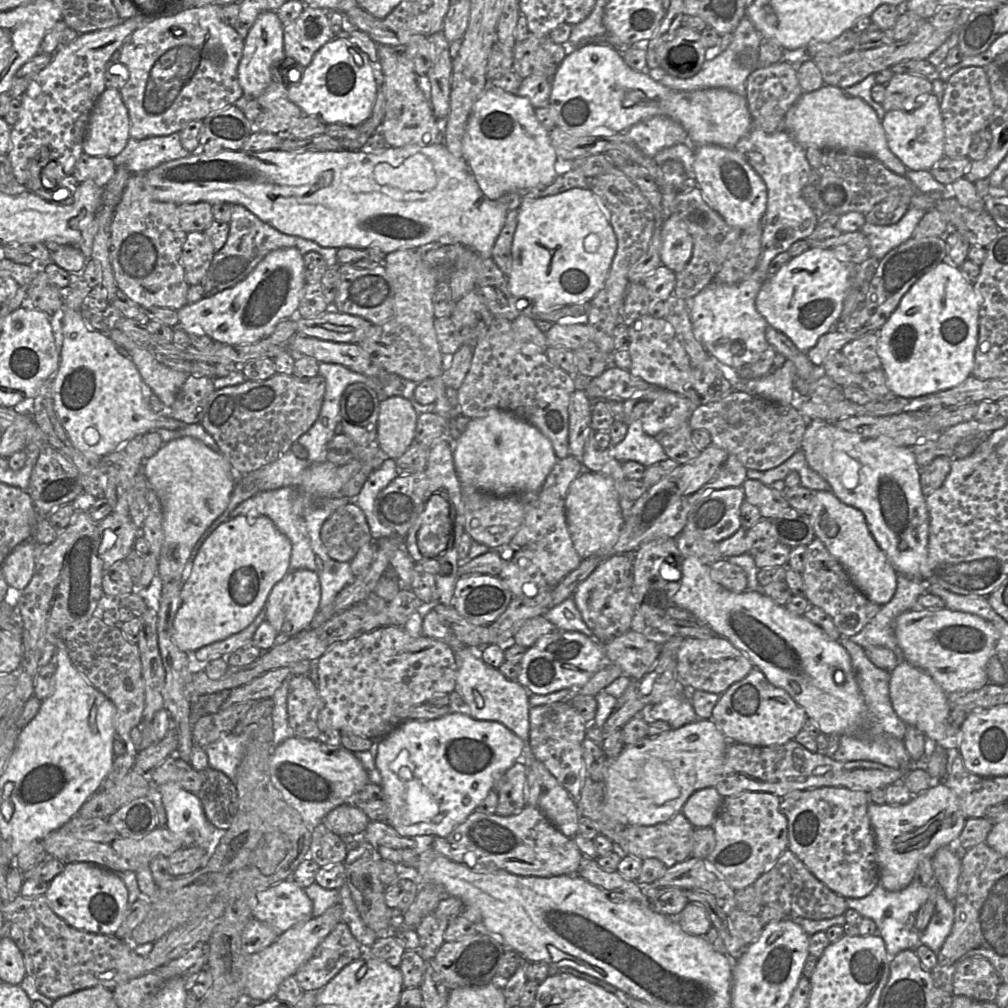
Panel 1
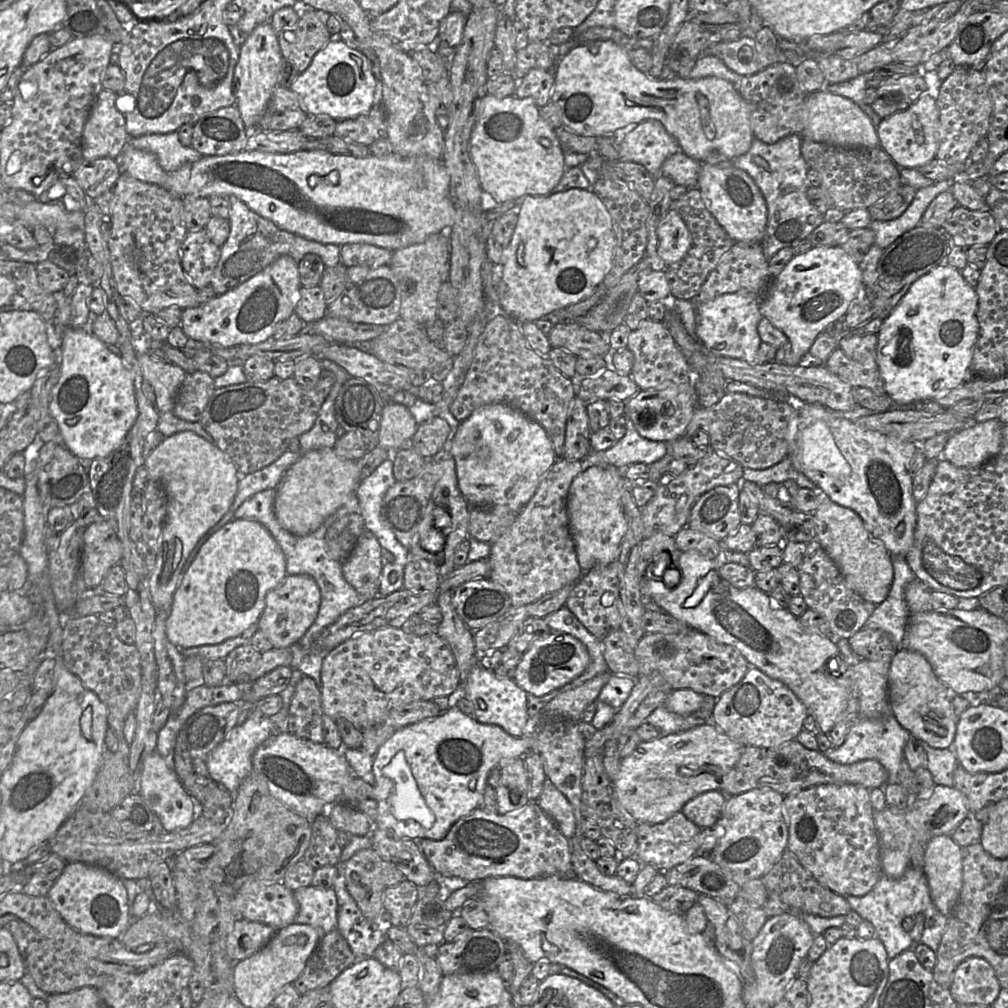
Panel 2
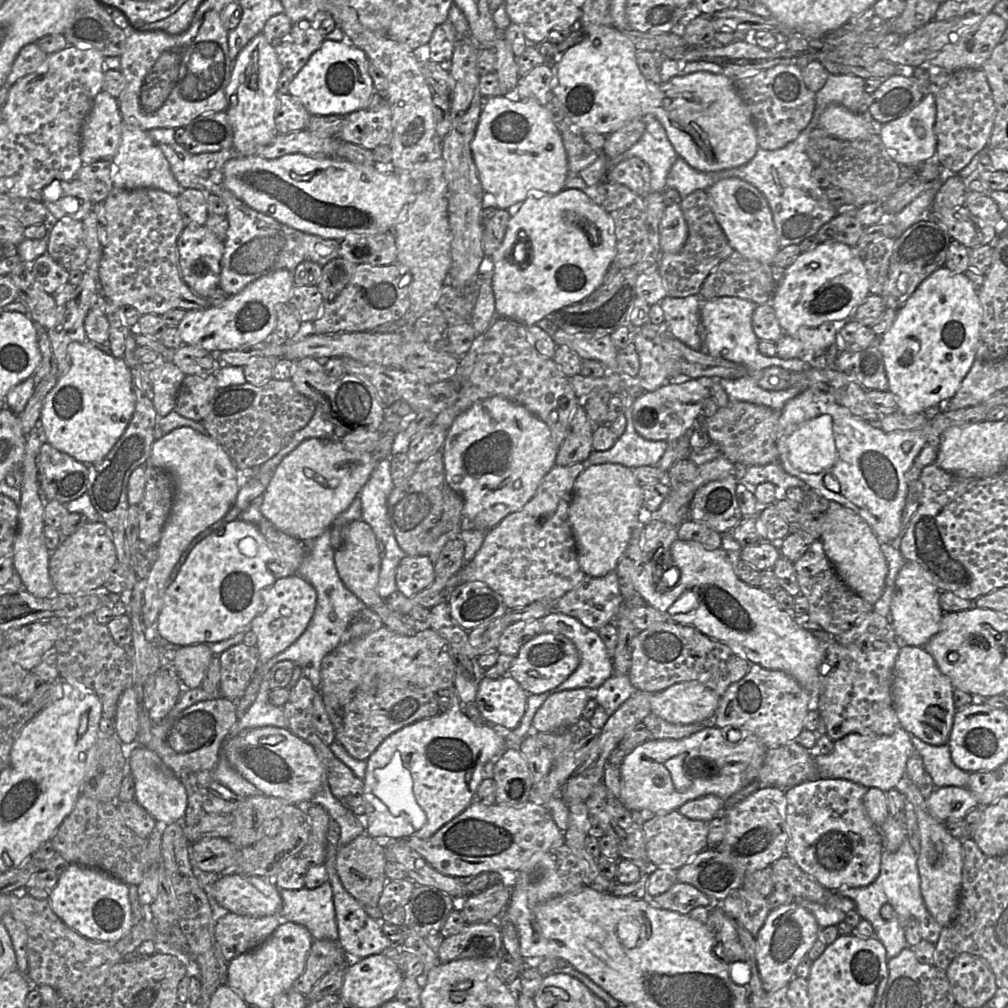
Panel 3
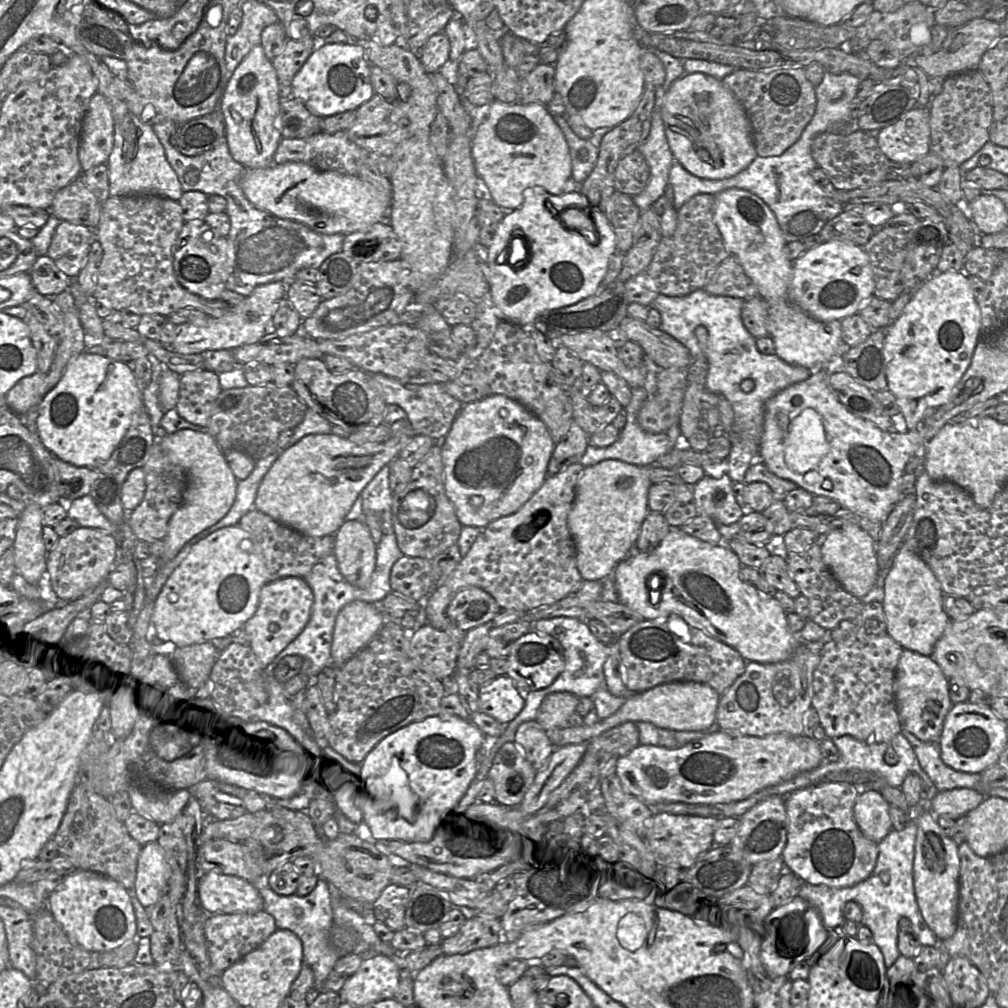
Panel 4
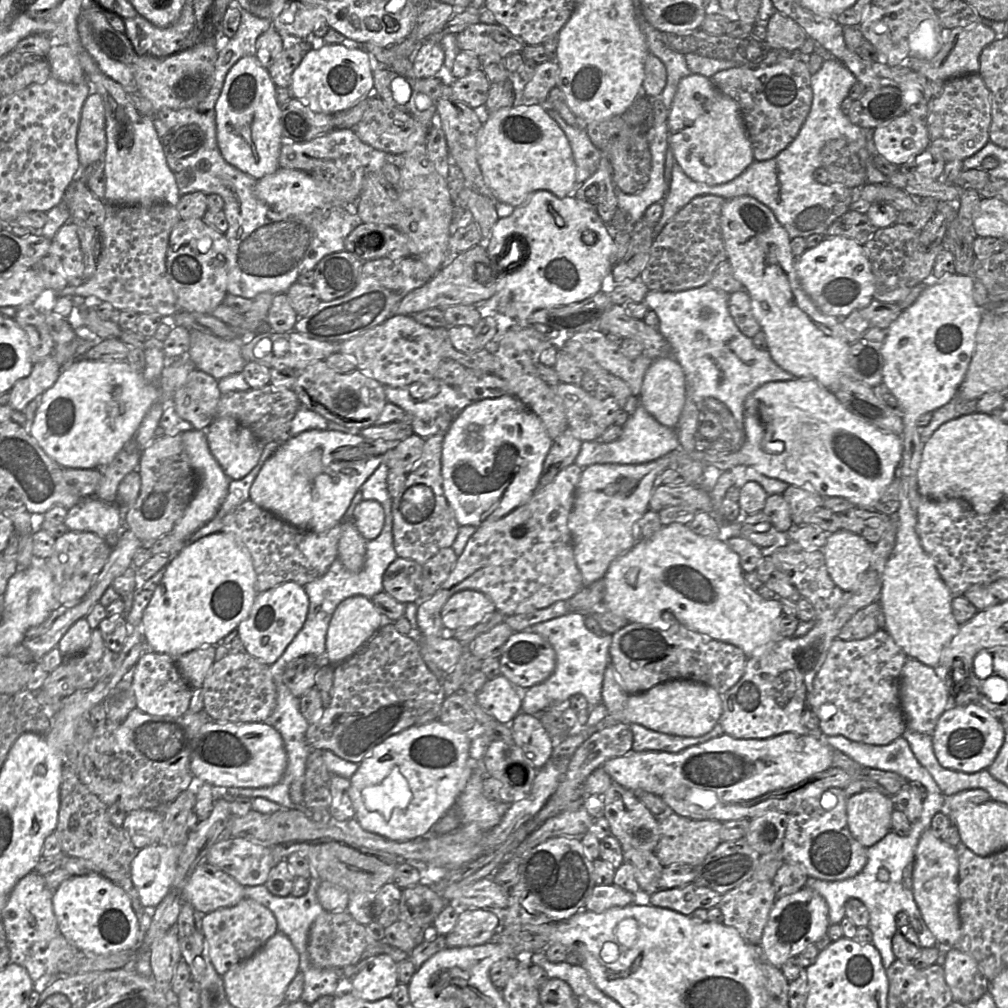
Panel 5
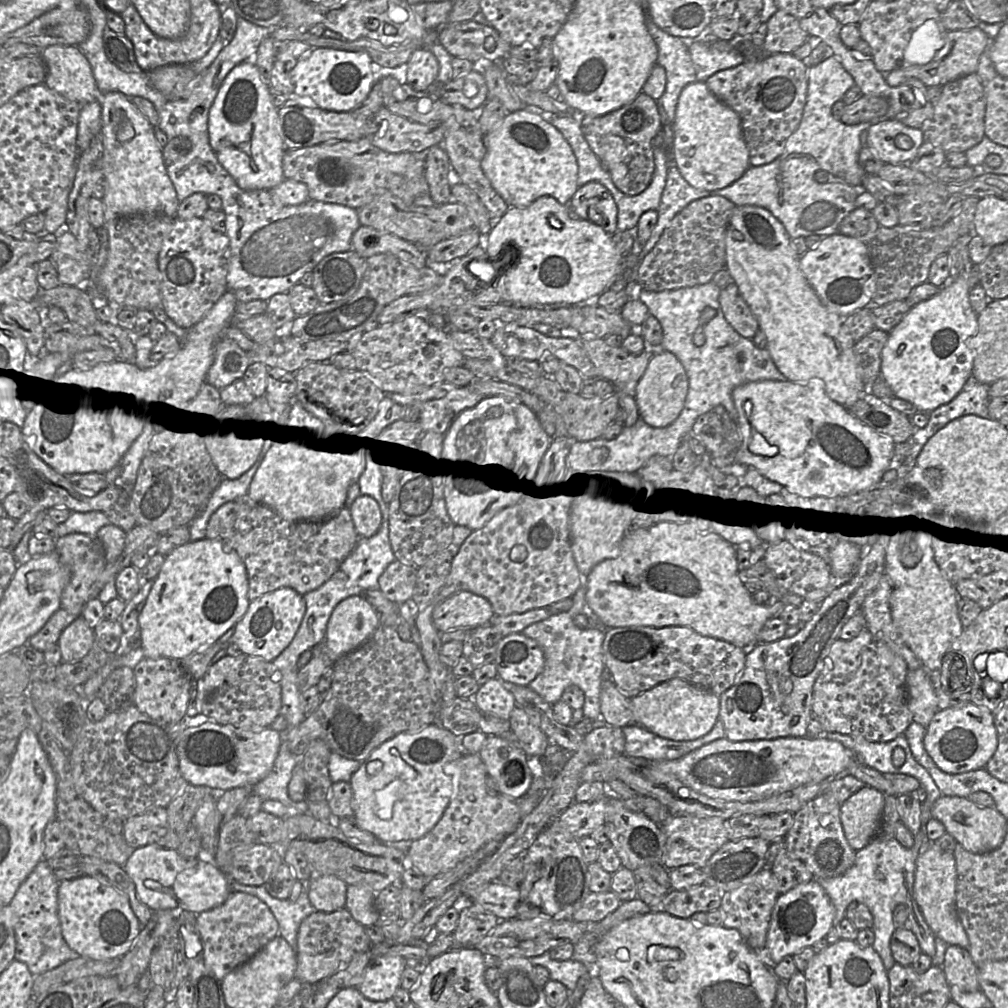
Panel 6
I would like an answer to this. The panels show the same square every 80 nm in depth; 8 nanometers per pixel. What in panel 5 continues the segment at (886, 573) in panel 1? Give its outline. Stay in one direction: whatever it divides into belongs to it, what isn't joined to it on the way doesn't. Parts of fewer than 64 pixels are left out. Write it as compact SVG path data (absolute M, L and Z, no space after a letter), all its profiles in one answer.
M840 530L828 534L827 541L821 551L825 557L828 573L834 583L844 592L856 591L860 587L862 575L870 567L872 545L856 533Z

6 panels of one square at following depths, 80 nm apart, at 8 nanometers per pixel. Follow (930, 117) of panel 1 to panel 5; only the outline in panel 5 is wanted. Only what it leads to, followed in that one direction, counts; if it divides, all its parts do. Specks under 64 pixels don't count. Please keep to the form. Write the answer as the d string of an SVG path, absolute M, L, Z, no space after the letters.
M904 113L875 128L873 142L879 155L904 166L930 146L926 120Z

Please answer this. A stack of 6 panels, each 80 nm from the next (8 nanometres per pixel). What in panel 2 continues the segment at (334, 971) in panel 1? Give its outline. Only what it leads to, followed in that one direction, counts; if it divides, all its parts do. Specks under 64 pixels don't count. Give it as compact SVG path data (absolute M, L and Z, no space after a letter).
M335 929L325 934L307 960L306 966L293 985L302 996L309 990L327 987L346 968L356 962L356 956L340 932Z

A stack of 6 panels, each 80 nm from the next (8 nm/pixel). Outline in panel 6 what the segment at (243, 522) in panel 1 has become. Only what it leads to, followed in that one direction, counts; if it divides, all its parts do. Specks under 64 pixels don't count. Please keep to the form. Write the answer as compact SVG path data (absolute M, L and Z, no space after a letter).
M203 538L190 541L168 555L139 615L139 633L143 656L147 658L168 657L182 660L215 642L248 610L248 575L245 564L234 551L226 552L221 542Z

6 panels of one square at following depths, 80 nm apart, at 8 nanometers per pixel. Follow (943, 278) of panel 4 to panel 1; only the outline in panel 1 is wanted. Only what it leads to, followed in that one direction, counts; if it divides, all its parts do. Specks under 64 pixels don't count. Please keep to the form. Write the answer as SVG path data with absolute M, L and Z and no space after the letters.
M944 262L922 275L902 296L896 309L890 314L886 322L878 331L877 353L881 360L881 368L886 376L886 386L896 395L905 398L917 397L925 394L936 393L959 385L968 376L974 361L974 353L978 339L978 316L980 306L980 294L974 289L957 266L950 266Z

